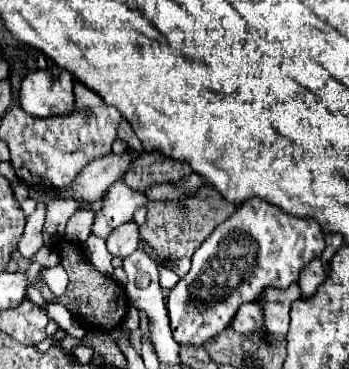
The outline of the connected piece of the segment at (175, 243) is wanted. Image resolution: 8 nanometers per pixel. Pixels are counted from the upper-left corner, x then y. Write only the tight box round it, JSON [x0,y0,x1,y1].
[139,187,237,277]

